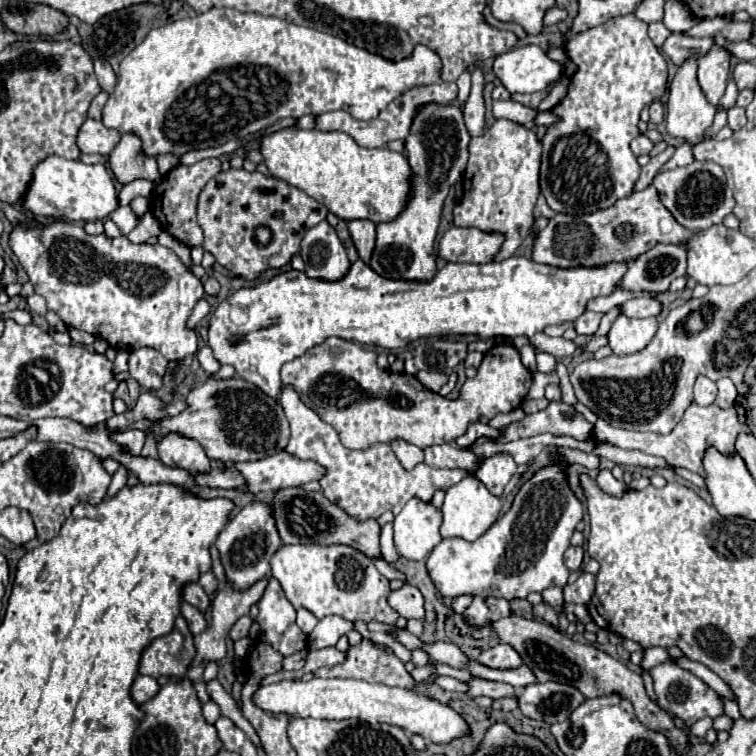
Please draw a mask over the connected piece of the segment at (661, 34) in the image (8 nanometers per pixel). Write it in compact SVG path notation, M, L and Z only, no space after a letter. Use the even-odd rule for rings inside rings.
M656 22L656 24L650 24L650 28L648 28L648 34L650 34L652 42L654 42L658 48L662 48L664 40L670 36L670 30L668 30L668 28L666 28L662 22Z

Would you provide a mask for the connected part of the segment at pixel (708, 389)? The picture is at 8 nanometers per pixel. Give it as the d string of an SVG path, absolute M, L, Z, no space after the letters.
M698 376L694 384L694 402L700 406L710 406L716 400L716 382L706 376Z

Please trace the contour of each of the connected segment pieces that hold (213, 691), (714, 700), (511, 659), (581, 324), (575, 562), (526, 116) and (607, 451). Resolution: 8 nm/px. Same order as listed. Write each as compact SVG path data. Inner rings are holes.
M218 680L208 682L208 684L206 684L206 690L208 690L210 698L220 706L220 712L222 712L226 718L230 718L238 728L242 728L244 734L246 734L256 746L260 746L260 740L258 740L254 728L248 724L248 720L246 720L246 718L242 716L242 712L238 710L238 706L236 706L232 694L228 694L228 692L222 688L222 684L220 684Z
M664 662L660 666L654 666L650 670L650 676L654 680L654 692L656 692L660 708L664 708L666 712L682 718L688 726L692 726L696 720L700 720L704 716L716 718L724 712L722 702L712 688L708 688L700 678L696 678L694 674L690 674L688 670L682 670L680 666L676 666L672 662Z
M498 644L498 646L490 648L490 650L484 650L478 656L478 662L488 666L488 668L500 668L500 670L522 666L522 660L520 660L518 652L508 644Z
M584 312L584 314L574 322L574 330L576 330L578 334L586 334L586 336L594 334L594 332L598 330L600 316L602 316L602 314L598 314L598 312Z
M570 546L570 548L564 552L564 564L566 564L566 568L568 568L570 572L574 572L574 570L580 568L580 564L582 564L582 554L584 554L584 550L582 550L580 546Z
M494 100L492 102L492 114L494 118L506 118L506 120L512 120L516 124L530 124L536 116L536 112L532 108L526 108L518 102L500 102L500 100Z
M600 444L600 448L594 452L596 456L602 456L602 458L608 458L616 464L622 464L622 466L642 466L642 468L656 468L656 466L668 466L666 460L662 458L656 458L656 456L650 456L650 454L644 454L640 450L622 450L622 448L612 448L608 444Z

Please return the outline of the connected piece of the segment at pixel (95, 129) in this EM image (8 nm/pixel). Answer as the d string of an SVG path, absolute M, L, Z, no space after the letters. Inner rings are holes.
M88 118L78 132L78 148L84 154L108 156L110 150L118 144L118 140L120 132L104 128L104 124L94 118Z

